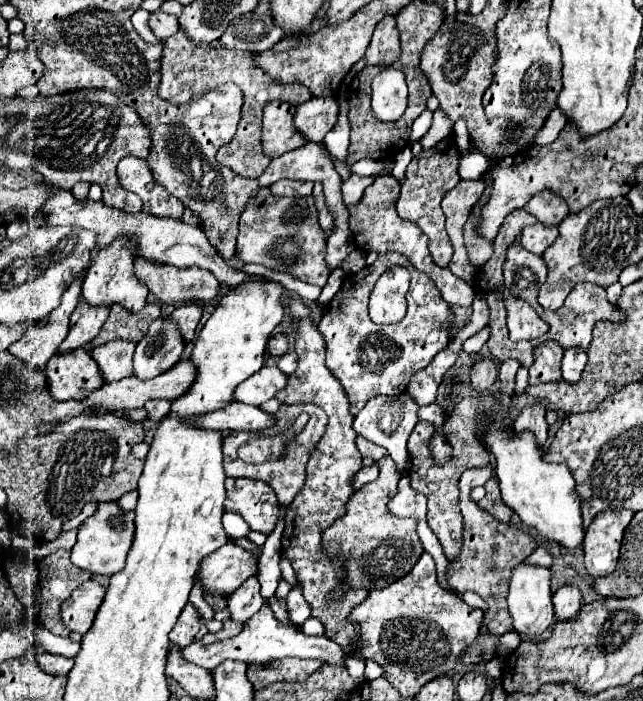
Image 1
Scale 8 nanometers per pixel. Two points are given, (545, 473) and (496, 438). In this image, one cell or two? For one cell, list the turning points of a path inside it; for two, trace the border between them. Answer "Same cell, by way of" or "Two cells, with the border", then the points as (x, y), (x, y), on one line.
Same cell, by way of (513, 461)

